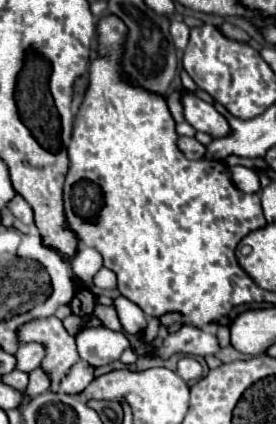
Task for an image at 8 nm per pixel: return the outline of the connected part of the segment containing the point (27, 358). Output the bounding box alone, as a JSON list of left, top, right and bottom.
[16,343,44,373]

